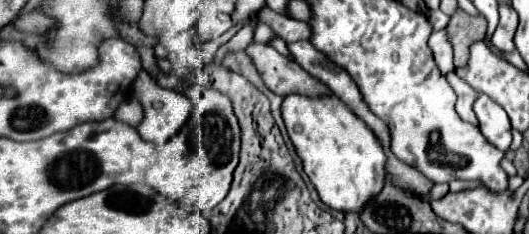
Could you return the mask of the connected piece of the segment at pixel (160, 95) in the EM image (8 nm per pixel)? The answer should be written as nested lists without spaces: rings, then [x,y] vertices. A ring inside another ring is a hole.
[[[141,71],[133,83],[133,93],[135,97],[139,99],[141,107],[143,107],[143,119],[137,127],[139,135],[145,139],[145,141],[151,141],[151,143],[165,143],[169,141],[187,121],[187,117],[191,115],[191,101],[187,95],[181,95],[177,91],[171,91],[171,89],[163,89],[155,83],[155,79],[147,73],[147,71]]]

